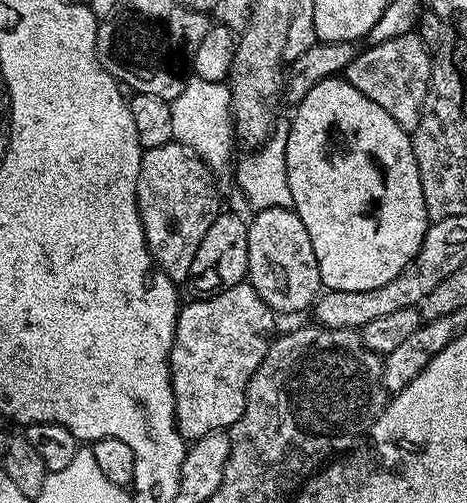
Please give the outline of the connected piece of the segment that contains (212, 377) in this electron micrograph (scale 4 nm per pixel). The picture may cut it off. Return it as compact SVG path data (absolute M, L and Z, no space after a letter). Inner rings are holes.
M243 283L223 293L194 299L191 305L183 304L178 311L174 345L170 349L170 371L174 387L174 418L183 438L197 439L209 433L229 430L230 426L244 415L246 388L264 355L270 349L270 342L276 336L274 310L256 295L254 288Z

